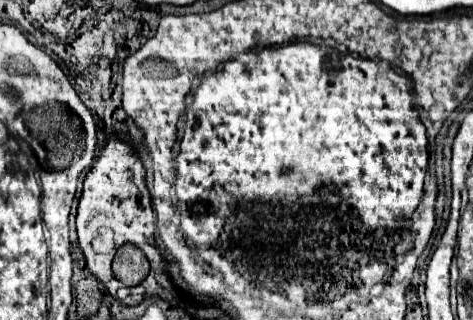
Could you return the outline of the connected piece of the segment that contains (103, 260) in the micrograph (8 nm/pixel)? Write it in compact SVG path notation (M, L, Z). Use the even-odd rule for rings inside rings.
M109 134L105 146L101 148L99 158L93 162L93 168L87 172L85 182L83 182L83 192L81 192L79 206L77 206L79 246L85 254L87 268L91 270L91 274L107 286L109 294L115 296L115 292L119 288L123 288L121 282L113 276L113 270L111 270L111 260L113 260L115 252L99 254L93 248L93 240L99 236L99 230L111 228L113 242L115 242L117 248L123 246L125 242L131 242L145 252L147 260L151 264L151 274L149 274L151 278L147 278L139 286L129 288L129 294L123 302L125 304L139 304L149 292L149 294L157 294L157 296L169 300L171 304L175 304L177 302L175 300L175 286L167 276L167 262L155 246L155 222L157 222L157 218L155 218L155 212L153 212L153 206L151 206L151 194L145 186L145 174L147 174L145 166L135 156L135 150L129 146L129 142L119 134ZM163 284L165 284L167 290L163 290Z

